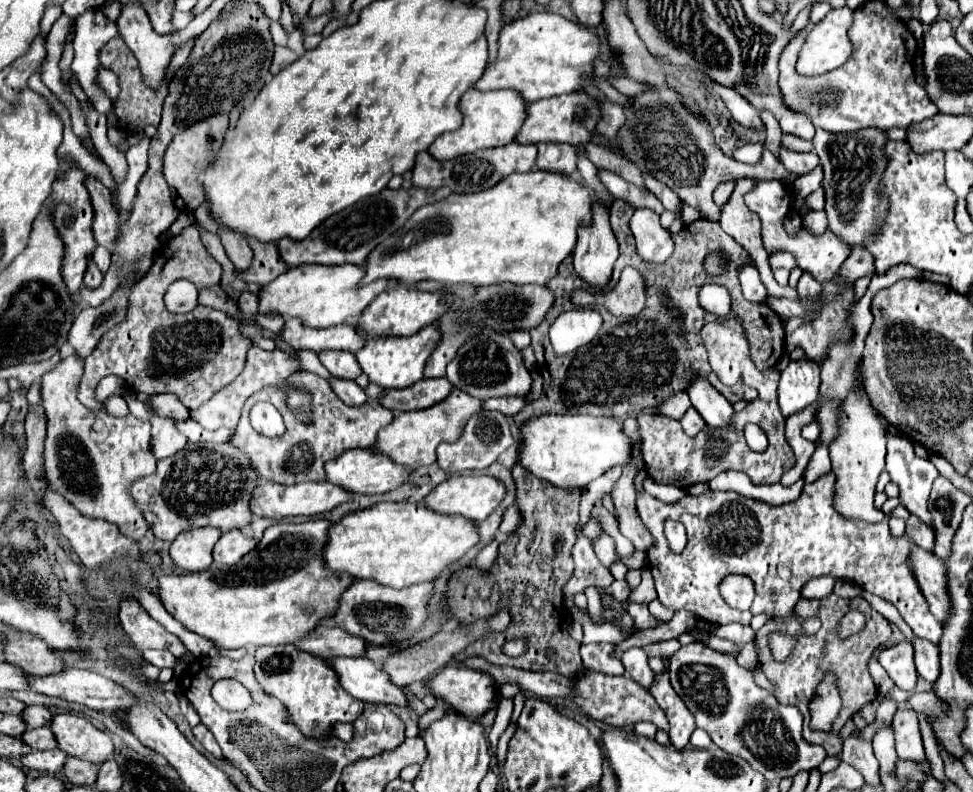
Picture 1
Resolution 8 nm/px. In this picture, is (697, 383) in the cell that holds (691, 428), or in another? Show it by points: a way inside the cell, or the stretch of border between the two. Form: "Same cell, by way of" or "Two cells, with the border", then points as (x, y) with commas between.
Two cells, with the border (692, 405), (697, 409), (697, 412), (699, 412), (699, 414), (703, 417), (703, 420), (705, 420), (706, 425)

